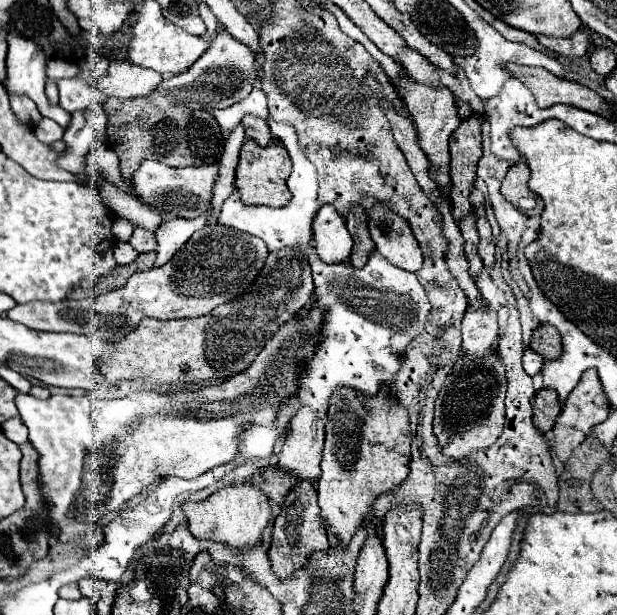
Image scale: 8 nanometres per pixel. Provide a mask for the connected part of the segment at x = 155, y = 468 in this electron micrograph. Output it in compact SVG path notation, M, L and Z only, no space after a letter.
M306 306L300 310L300 314L296 314L292 320L288 320L276 334L274 338L270 338L270 342L266 342L266 346L262 348L262 352L254 358L252 366L248 366L246 370L242 370L240 374L234 376L234 392L222 392L220 388L198 388L198 390L190 390L190 388L184 388L184 390L166 390L166 392L158 392L158 390L142 390L142 392L134 392L126 398L118 398L118 400L100 400L100 398L94 398L94 396L86 396L86 394L80 394L80 396L50 396L48 400L38 400L30 394L22 394L18 392L16 394L16 406L20 410L20 416L24 420L24 424L28 426L30 430L30 436L28 440L34 444L34 448L40 452L40 484L42 484L42 496L48 500L50 504L50 516L52 516L52 524L58 528L54 530L60 540L78 540L82 538L84 534L88 534L92 528L94 528L94 522L88 524L88 526L78 526L78 518L92 518L92 520L98 520L100 516L106 516L114 510L118 510L126 500L130 500L132 496L140 494L146 486L150 486L154 480L162 478L162 476L180 476L180 478L196 478L198 474L204 474L220 464L226 464L226 462L232 462L236 460L238 456L238 442L240 442L240 434L242 430L256 422L256 424L264 424L264 426L272 426L274 418L276 418L276 412L278 412L278 406L282 402L286 402L294 392L296 392L296 376L300 372L300 366L304 360L308 360L314 350L316 350L316 344L320 342L320 322L322 322L322 310L314 308L314 310L308 310Z

